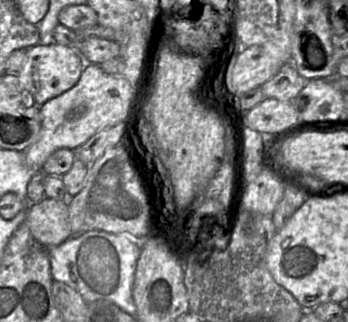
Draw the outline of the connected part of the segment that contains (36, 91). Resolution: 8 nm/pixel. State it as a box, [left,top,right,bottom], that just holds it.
[17,43,87,107]

